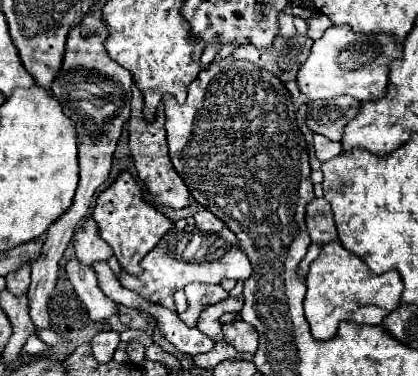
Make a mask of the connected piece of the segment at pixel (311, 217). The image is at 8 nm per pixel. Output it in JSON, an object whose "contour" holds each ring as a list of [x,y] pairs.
{"contour":[[[312,199],[306,205],[306,227],[312,243],[326,245],[338,237],[332,207],[326,199]]]}

